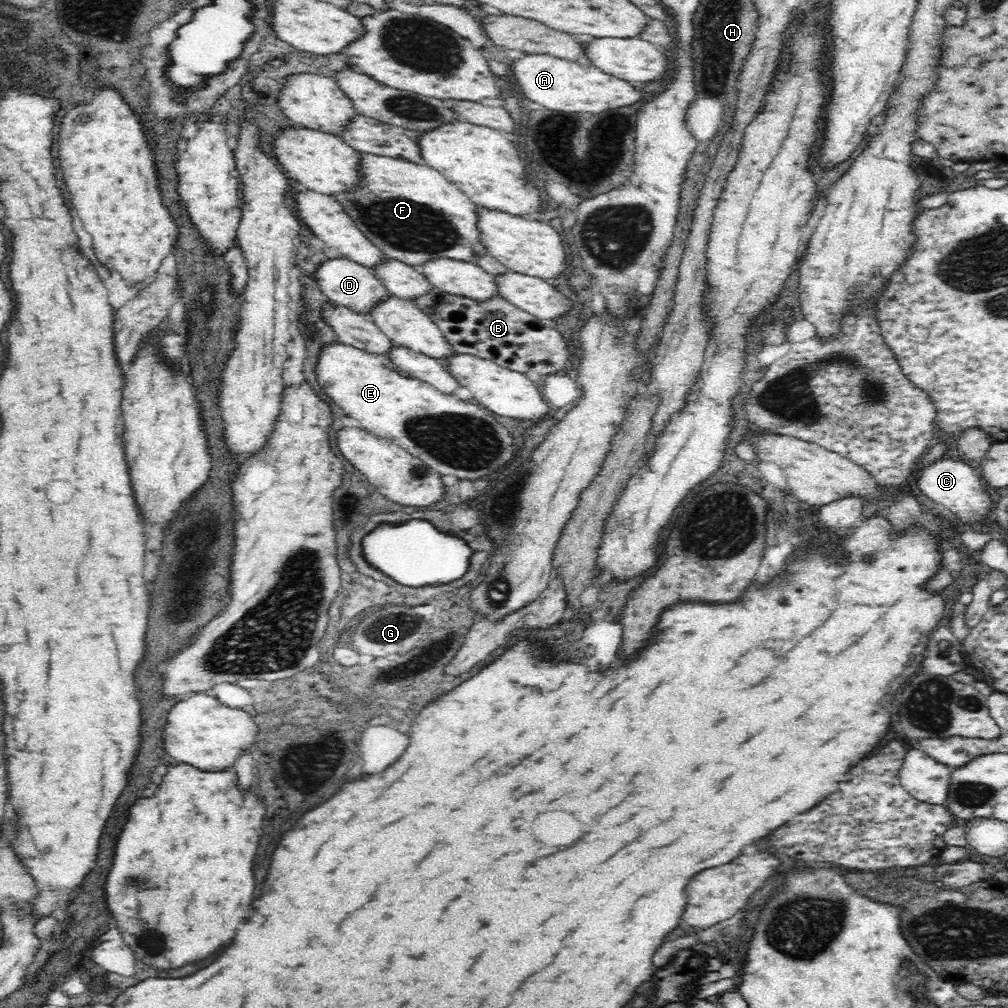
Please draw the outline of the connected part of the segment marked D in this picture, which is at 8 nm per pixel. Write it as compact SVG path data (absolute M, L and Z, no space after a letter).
M326 259L318 266L320 270L314 274L317 286L315 289L322 291L330 300L334 300L337 306L344 306L358 314L372 314L372 310L378 307L378 304L386 302L390 298L391 293L388 288L378 277L375 276L373 270L358 265L356 262L347 259Z

